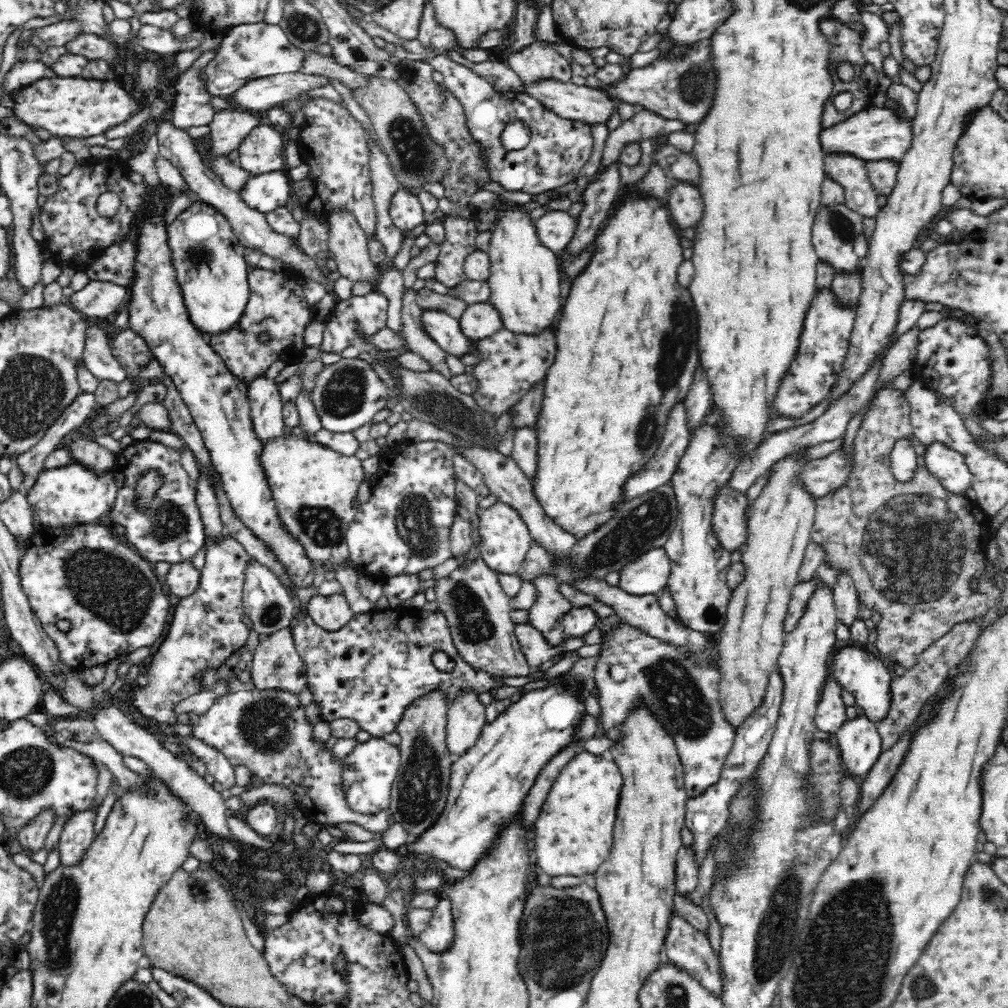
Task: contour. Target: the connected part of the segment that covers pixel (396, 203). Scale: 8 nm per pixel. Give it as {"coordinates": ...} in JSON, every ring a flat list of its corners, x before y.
{"coordinates":[[402,188,396,191,390,205,390,215,394,225,402,232,425,225,424,208,417,194]]}

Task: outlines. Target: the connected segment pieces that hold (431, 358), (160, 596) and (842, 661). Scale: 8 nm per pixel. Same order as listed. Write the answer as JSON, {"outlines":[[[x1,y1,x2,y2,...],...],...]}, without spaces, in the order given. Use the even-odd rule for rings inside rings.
{"outlines":[[[404,291,400,329,408,341,409,350,426,359,436,373,450,381,454,374,448,365,449,354,428,334,422,315,423,310,416,303,415,292]],[[81,525,63,527,61,531,41,529,28,540,26,552,20,566,24,593,65,666,85,668,95,664,104,665,110,660,128,656,142,646,150,647,164,634,166,628,162,626,170,624,170,616,174,616,168,612,173,600,164,592,166,588,158,584,158,576,152,568,155,564,141,558,106,526],[61,619,67,619,73,624,69,633,61,633,57,628,56,623]],[[852,644,844,646,834,652,829,659,830,672,837,682,844,686,844,690,850,692,856,698,858,705,864,710,864,716,872,721,879,720,886,716,886,710,890,706,890,688,895,674,892,667,876,651,868,652,862,645]]]}

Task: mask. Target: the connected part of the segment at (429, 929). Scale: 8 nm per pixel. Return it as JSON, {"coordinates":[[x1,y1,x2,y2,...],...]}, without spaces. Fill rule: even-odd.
{"coordinates":[[451,896,438,898,438,903,430,911,430,918,424,932,421,934,421,942,432,952,441,955,448,952,455,943,455,918]]}

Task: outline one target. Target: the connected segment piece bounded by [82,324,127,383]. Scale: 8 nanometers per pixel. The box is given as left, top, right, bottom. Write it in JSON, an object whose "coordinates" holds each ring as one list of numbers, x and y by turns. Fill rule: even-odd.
{"coordinates":[[84,324,82,359,96,378,109,378,120,383,126,376,122,366,114,359,106,332,94,324]]}

